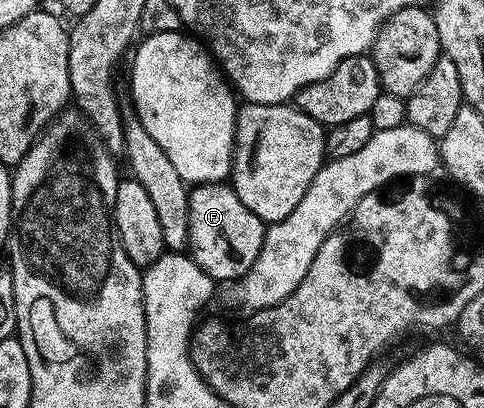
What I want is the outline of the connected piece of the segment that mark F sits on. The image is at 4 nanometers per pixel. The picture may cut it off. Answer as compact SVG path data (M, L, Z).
M201 182L193 185L188 191L190 204L190 224L188 240L190 256L207 274L215 278L217 283L231 284L241 278L258 254L262 252L266 223L232 191L231 185L224 182Z

